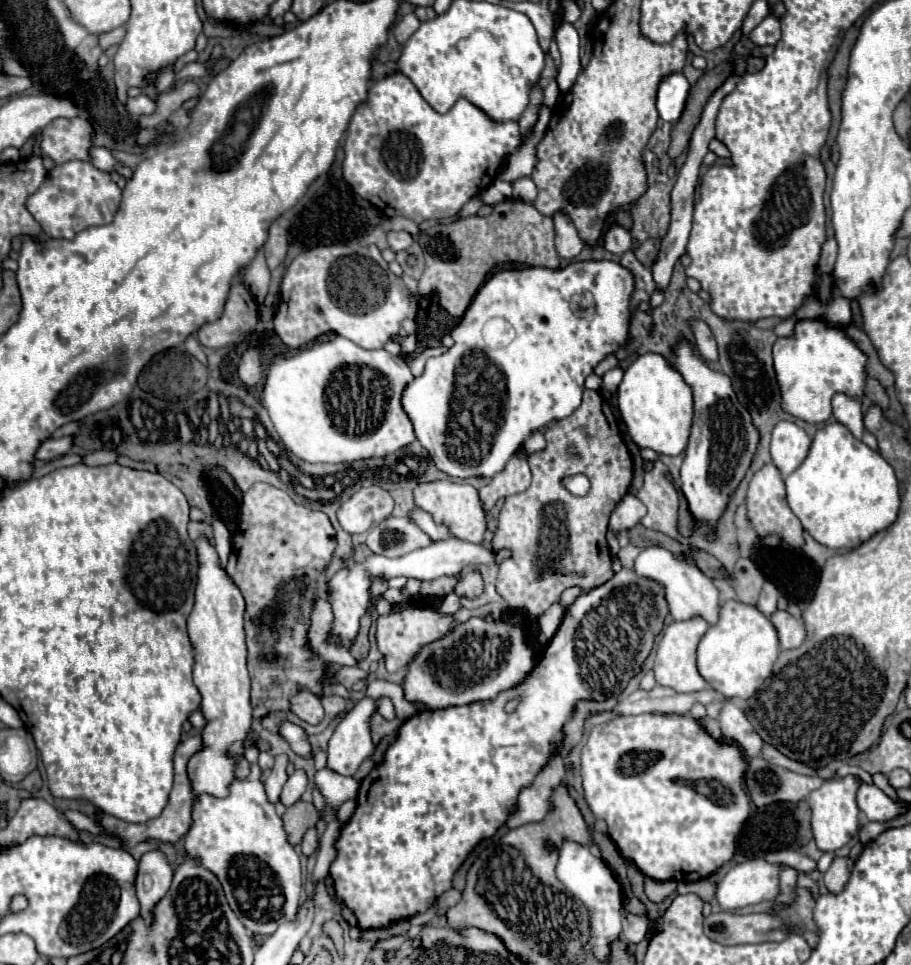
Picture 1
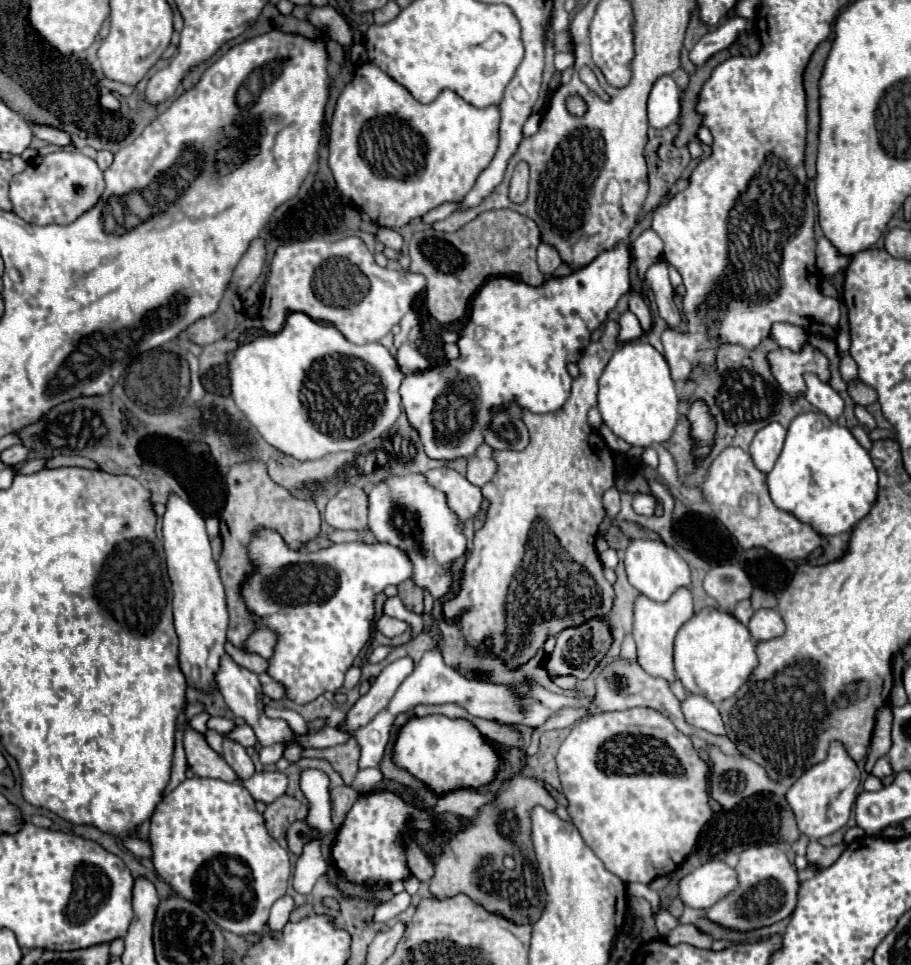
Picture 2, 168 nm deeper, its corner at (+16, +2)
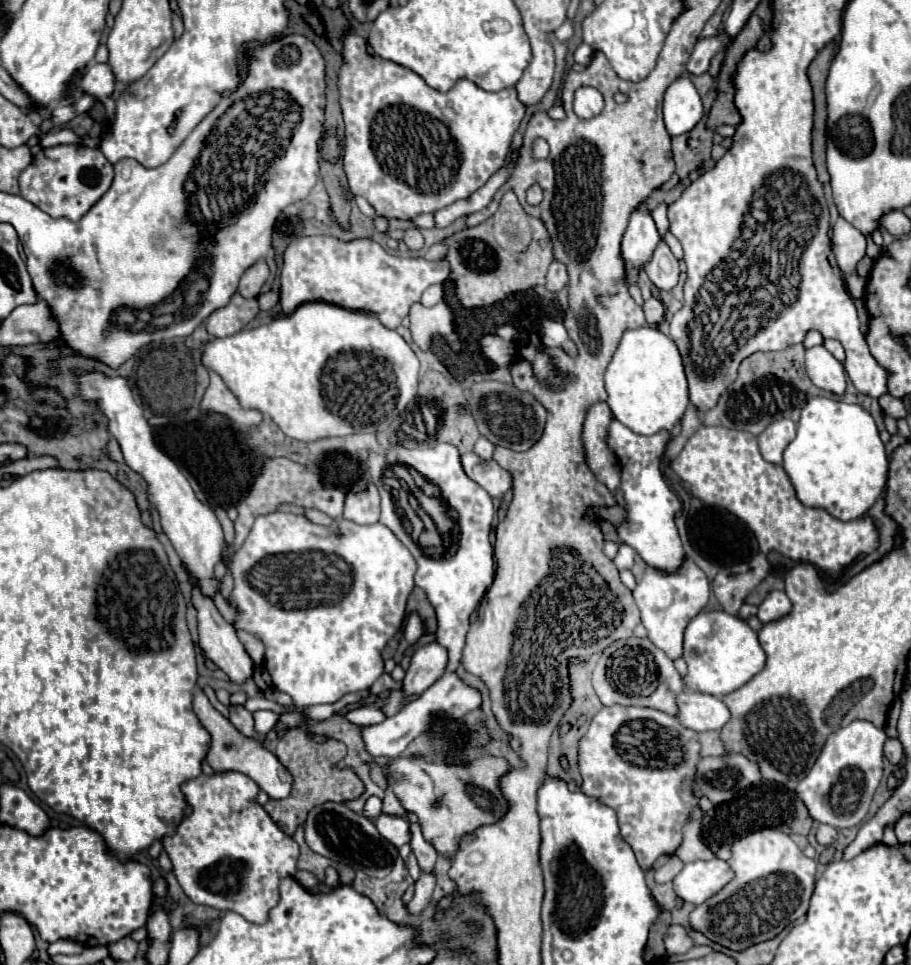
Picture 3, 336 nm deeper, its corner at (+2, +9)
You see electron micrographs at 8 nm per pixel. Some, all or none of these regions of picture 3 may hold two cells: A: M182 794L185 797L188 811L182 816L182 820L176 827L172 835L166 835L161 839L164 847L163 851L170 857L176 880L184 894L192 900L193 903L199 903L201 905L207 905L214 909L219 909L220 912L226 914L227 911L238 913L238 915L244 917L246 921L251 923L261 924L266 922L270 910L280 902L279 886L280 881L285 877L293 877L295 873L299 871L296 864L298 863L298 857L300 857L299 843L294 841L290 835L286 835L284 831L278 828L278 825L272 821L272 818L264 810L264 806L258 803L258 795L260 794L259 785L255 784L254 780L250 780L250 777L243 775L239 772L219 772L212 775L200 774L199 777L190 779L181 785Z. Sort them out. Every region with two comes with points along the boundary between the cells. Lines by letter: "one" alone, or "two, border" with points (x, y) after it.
A: one

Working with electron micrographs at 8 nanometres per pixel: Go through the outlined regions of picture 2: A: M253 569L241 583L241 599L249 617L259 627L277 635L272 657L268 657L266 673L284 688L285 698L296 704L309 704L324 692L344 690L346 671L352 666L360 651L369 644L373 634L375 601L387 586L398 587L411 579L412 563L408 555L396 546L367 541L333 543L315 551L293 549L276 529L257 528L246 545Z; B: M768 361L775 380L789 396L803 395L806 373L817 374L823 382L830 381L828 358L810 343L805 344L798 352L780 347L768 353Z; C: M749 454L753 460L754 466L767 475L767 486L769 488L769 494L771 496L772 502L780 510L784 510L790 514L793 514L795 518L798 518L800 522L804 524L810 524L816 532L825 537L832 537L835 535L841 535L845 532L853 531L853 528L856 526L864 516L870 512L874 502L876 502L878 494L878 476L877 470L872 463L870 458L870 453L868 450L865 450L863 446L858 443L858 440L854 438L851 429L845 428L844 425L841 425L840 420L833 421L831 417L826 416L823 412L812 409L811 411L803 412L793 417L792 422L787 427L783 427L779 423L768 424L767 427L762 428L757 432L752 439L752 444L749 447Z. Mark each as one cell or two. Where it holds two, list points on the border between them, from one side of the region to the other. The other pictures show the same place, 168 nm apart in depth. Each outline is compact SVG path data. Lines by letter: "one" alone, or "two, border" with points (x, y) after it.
A: one
B: one
C: two, border (787, 427), (784, 433), (783, 445), (767, 475)

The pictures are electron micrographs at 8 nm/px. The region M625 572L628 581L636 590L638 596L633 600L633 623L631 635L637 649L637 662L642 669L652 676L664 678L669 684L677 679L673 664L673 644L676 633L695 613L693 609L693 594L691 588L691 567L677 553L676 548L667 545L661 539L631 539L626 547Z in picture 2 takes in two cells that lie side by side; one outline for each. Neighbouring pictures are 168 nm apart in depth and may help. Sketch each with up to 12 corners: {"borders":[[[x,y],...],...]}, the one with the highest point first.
{"borders":[[[631,539],[625,572],[664,602],[691,585],[691,567],[661,539]],[[690,587],[633,600],[637,662],[669,684],[676,633],[694,615]]]}

